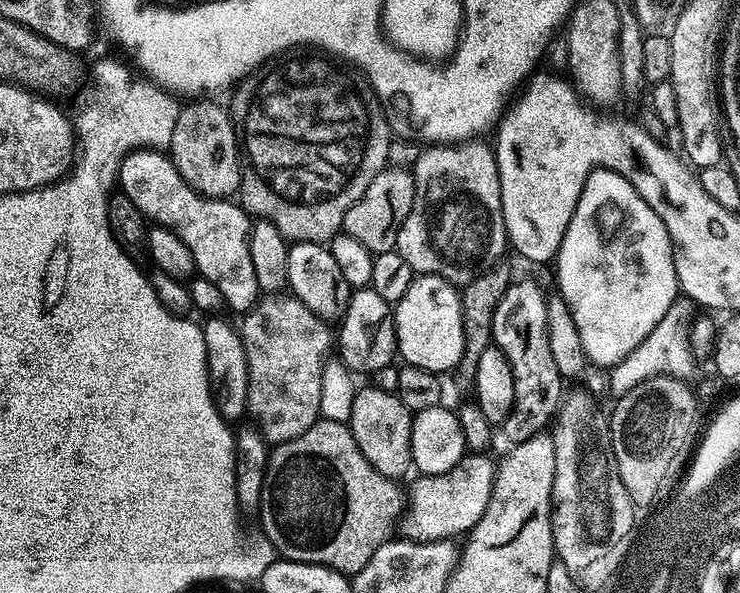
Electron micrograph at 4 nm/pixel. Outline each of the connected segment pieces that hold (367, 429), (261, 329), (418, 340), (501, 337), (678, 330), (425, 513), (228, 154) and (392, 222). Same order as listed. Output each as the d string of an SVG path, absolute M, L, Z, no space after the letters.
M373 386L357 387L353 394L353 409L347 425L352 429L354 442L358 442L358 450L378 470L378 474L401 478L413 467L410 450L410 434L412 433L412 417L414 413L407 408L395 392L376 389Z
M268 294L257 303L256 307L251 308L249 312L243 313L242 320L244 325L239 325L238 331L242 338L242 346L246 352L246 366L248 367L248 407L246 409L247 415L252 415L251 423L254 425L257 432L264 437L269 445L275 446L286 442L290 438L294 438L298 434L306 434L306 430L310 430L310 426L314 426L317 420L321 419L319 398L322 397L322 376L326 363L326 357L329 355L328 347L333 347L334 332L332 332L327 323L321 320L319 316L314 315L308 307L304 305L301 300L297 300L291 294Z
M417 275L402 294L402 298L394 306L396 322L396 351L404 364L413 364L422 370L430 370L437 374L449 372L456 365L464 349L462 334L462 310L460 309L460 292L457 285L443 280L440 276Z
M519 280L509 284L506 294L502 294L492 323L492 344L506 354L514 374L514 402L502 425L509 445L521 444L545 431L555 417L562 395L562 377L550 355L550 338L546 338L546 292L532 280Z
M672 307L662 318L662 322L658 322L658 326L654 326L654 330L646 334L643 342L634 346L634 350L630 350L630 354L626 354L626 358L622 358L622 362L618 362L607 373L608 388L613 392L613 397L622 397L634 390L634 386L655 376L673 376L676 380L691 381L694 357L688 341L690 315L688 316L686 309L680 307Z
M467 453L454 467L442 475L419 475L406 494L406 505L400 518L401 535L416 543L428 543L456 538L456 535L463 535L474 527L485 512L486 502L489 501L492 489L495 463L489 458L489 455L483 453Z
M188 102L181 107L178 122L174 122L170 159L181 178L200 196L206 196L210 200L227 200L240 191L242 156L238 151L238 128L233 117L231 120L218 105L200 103L204 102Z
M384 167L378 178L366 186L366 194L362 194L362 198L358 198L358 202L346 210L343 235L362 242L362 246L366 246L366 250L373 254L393 251L402 230L402 222L406 222L406 214L410 214L415 197L416 183L409 169Z

